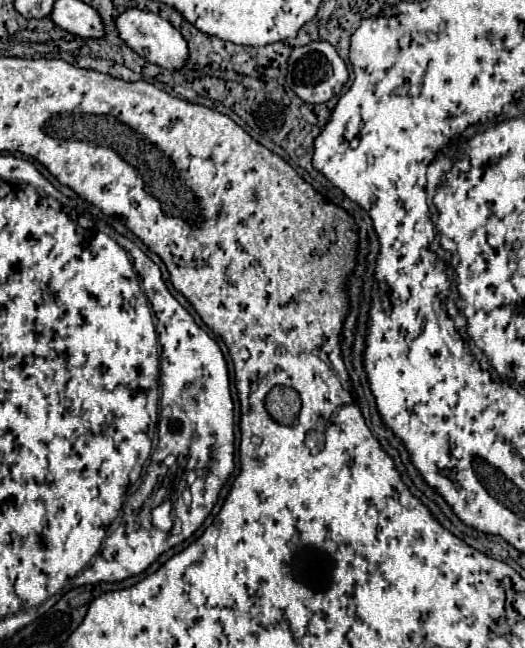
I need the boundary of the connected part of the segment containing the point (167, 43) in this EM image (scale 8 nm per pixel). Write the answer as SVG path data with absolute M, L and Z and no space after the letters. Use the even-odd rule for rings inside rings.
M128 9L124 13L118 15L116 19L116 29L120 39L132 49L136 51L140 57L148 59L154 65L160 65L164 69L180 69L188 57L188 47L184 37L180 35L178 29L174 29L166 19L162 19L160 15L148 13L148 11L140 11L140 9Z

